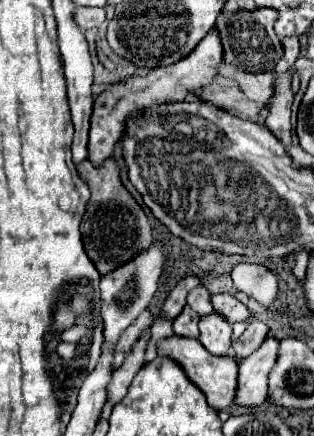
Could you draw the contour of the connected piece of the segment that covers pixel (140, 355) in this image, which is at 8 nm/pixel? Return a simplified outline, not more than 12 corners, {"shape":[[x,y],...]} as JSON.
{"shape":[[149,332],[115,370],[107,404],[99,420],[127,394],[133,376],[145,362]]}

